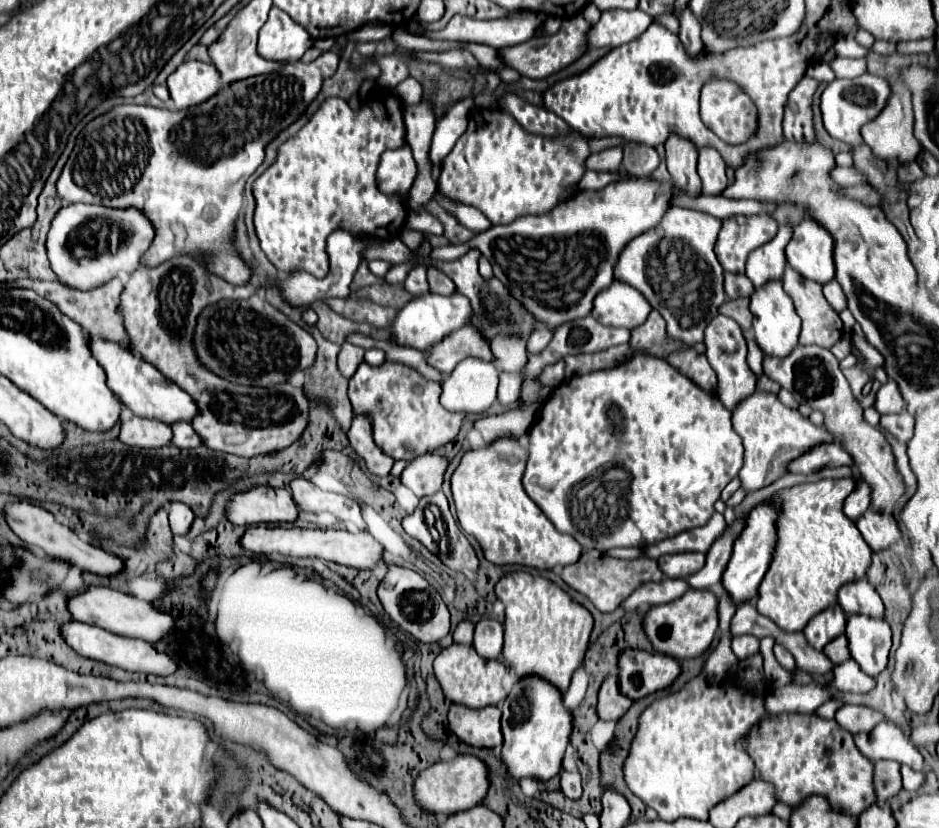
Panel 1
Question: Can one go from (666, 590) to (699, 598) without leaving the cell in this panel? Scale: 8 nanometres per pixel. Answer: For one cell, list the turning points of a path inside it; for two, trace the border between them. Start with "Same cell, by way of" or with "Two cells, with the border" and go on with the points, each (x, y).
Two cells, with the border (645, 609), (654, 607), (655, 605), (662, 605), (665, 603), (670, 603), (671, 601), (676, 601), (679, 597), (682, 597), (690, 588)

